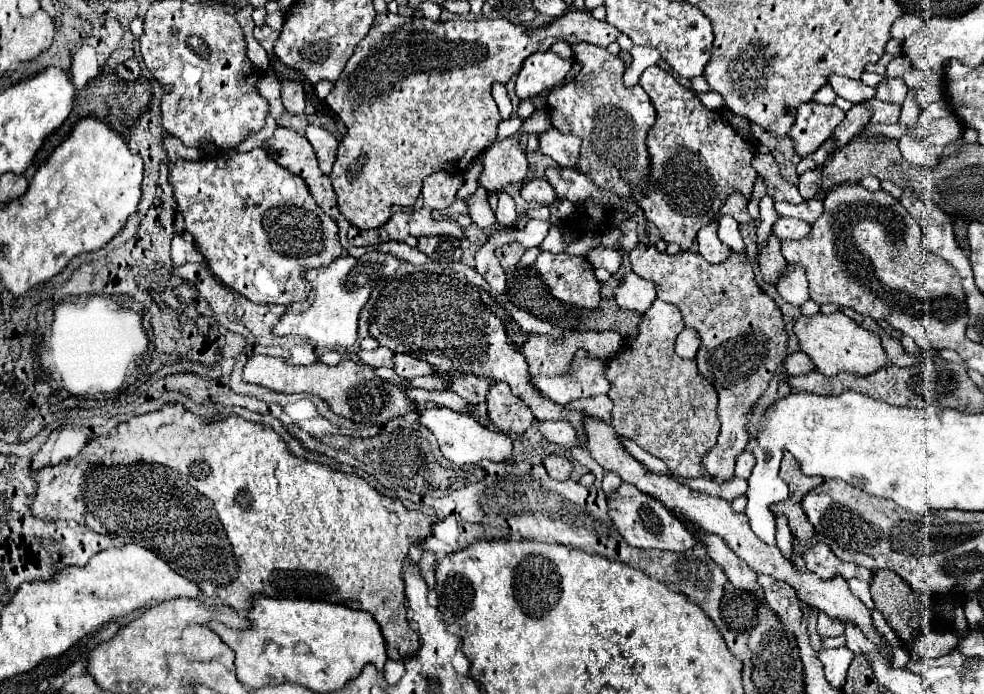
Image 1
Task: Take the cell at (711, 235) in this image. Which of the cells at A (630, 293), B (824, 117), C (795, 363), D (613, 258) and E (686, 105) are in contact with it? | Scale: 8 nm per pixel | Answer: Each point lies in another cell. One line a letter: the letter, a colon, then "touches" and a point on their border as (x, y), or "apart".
A: apart
B: apart
C: apart
D: apart
E: touches (703, 227)

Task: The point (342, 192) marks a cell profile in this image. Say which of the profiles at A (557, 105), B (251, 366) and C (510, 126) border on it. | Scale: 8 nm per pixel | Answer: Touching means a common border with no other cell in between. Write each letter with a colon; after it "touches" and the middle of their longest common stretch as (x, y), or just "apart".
A: touches (589, 43)
B: apart
C: touches (496, 130)

